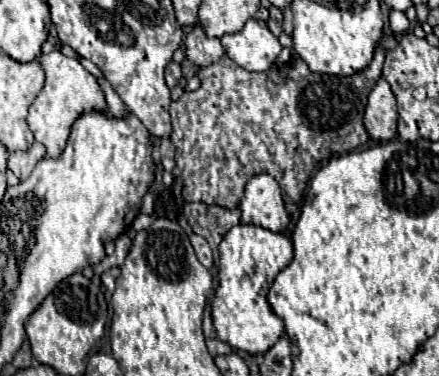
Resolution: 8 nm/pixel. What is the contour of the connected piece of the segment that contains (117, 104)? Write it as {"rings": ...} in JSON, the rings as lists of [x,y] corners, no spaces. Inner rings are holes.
{"rings":[[[98,78],[98,84],[106,96],[106,104],[108,104],[108,112],[112,116],[124,116],[126,114],[126,106],[124,102],[120,100],[120,96],[116,94],[116,90],[112,88],[112,84],[106,80],[106,78]]]}

